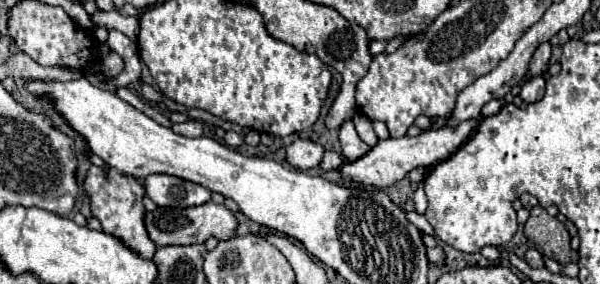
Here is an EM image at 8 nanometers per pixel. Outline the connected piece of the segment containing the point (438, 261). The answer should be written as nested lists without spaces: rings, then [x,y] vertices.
[[[423,235],[423,241],[425,241],[425,247],[427,247],[427,257],[429,257],[429,261],[431,261],[433,265],[437,265],[437,267],[443,267],[443,263],[445,263],[445,253],[443,253],[443,249],[439,247],[437,239],[435,239],[435,237],[429,237],[429,235]]]

